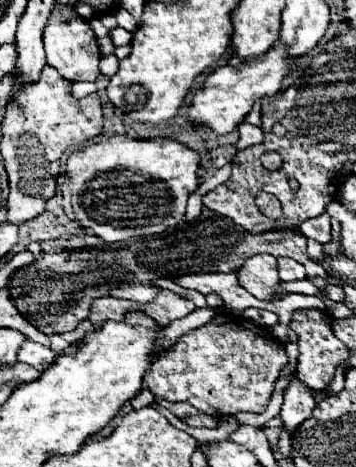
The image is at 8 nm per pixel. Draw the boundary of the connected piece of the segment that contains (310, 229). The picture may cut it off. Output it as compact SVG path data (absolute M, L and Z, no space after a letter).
M321 214L315 220L307 220L299 226L299 230L305 234L305 238L317 240L321 244L329 244L331 242L331 224L329 224L329 216Z

